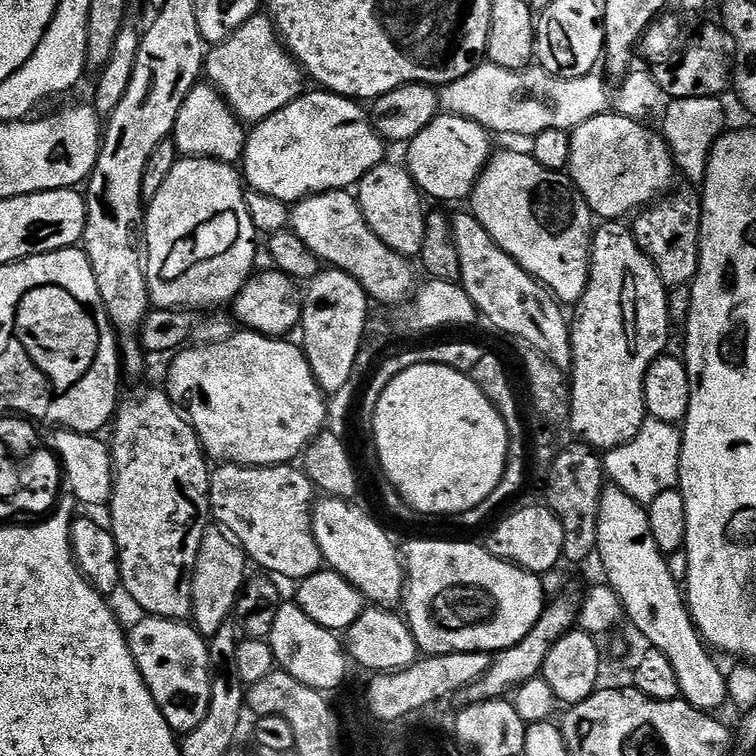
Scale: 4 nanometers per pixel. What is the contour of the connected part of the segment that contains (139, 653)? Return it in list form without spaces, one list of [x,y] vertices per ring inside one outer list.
[[[145,615],[127,633],[128,649],[166,722],[177,734],[193,732],[212,704],[210,644],[191,623]]]

